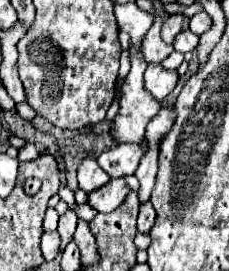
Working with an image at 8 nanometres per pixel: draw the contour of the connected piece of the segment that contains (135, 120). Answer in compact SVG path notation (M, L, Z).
M129 47L131 51L131 71L123 87L121 109L111 125L111 133L123 143L139 143L145 137L147 123L161 109L161 103L155 101L143 87L143 73L147 61L143 59L141 49Z

